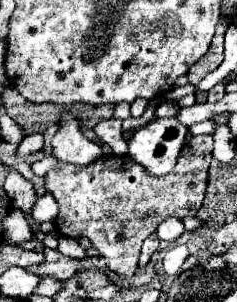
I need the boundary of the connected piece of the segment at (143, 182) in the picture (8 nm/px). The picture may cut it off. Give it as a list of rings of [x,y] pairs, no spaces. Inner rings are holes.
[[[194,136],[190,138],[184,148],[182,154],[178,158],[176,168],[166,174],[166,176],[150,176],[146,170],[142,170],[138,164],[134,162],[116,162],[122,160],[120,156],[108,156],[108,158],[100,158],[104,160],[100,164],[100,160],[88,164],[88,166],[74,166],[74,164],[60,164],[56,168],[52,168],[44,178],[44,186],[46,192],[58,202],[60,212],[54,220],[54,226],[58,228],[58,232],[62,236],[70,236],[70,238],[88,238],[92,242],[92,246],[100,252],[100,256],[104,258],[106,266],[120,274],[120,276],[132,276],[138,268],[138,256],[140,256],[140,248],[142,242],[156,232],[158,224],[170,216],[174,218],[186,218],[186,216],[196,216],[198,208],[202,206],[204,200],[204,192],[206,192],[206,182],[208,182],[208,166],[210,166],[210,158],[212,158],[212,136]]]

